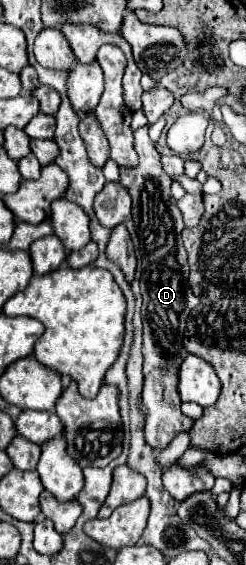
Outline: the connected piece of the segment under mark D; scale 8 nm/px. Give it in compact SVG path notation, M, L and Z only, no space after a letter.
M147 127L135 131L135 151L139 163L135 167L121 167L121 185L133 199L133 223L141 241L141 295L143 295L143 403L147 411L145 439L153 449L165 449L177 433L189 431L193 421L181 413L181 399L177 393L179 365L183 351L183 331L187 315L199 305L199 299L189 287L187 253L181 241L183 217L171 197L171 177L161 167L161 155L151 141Z

